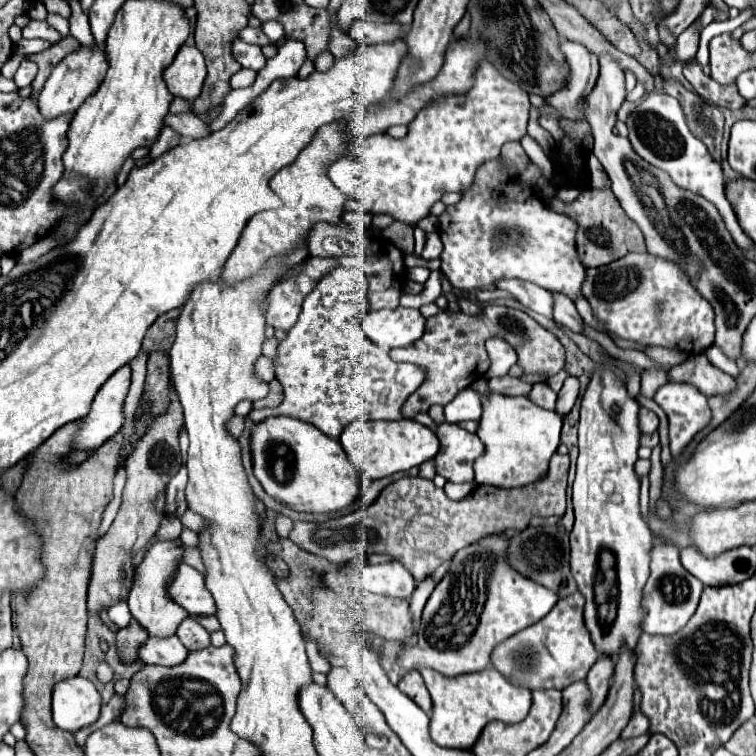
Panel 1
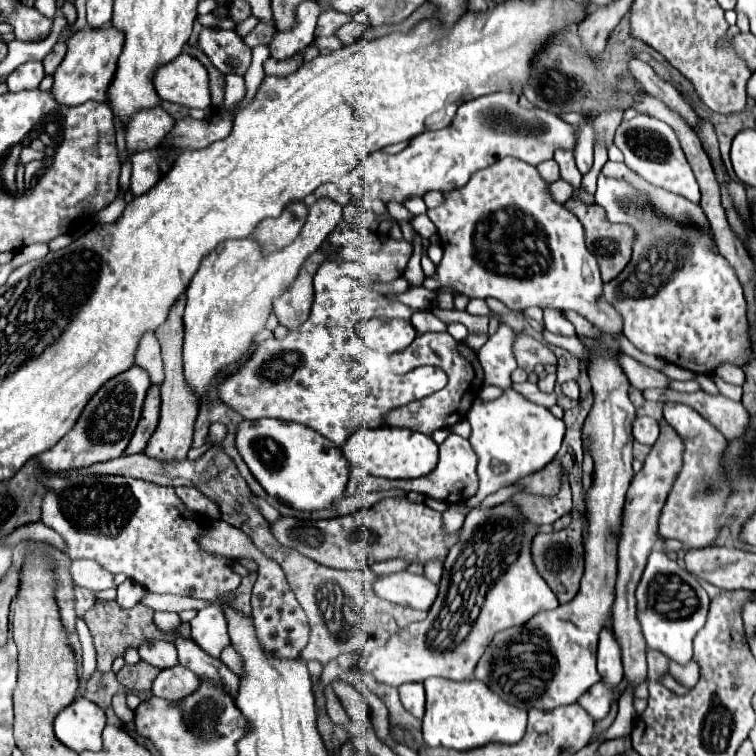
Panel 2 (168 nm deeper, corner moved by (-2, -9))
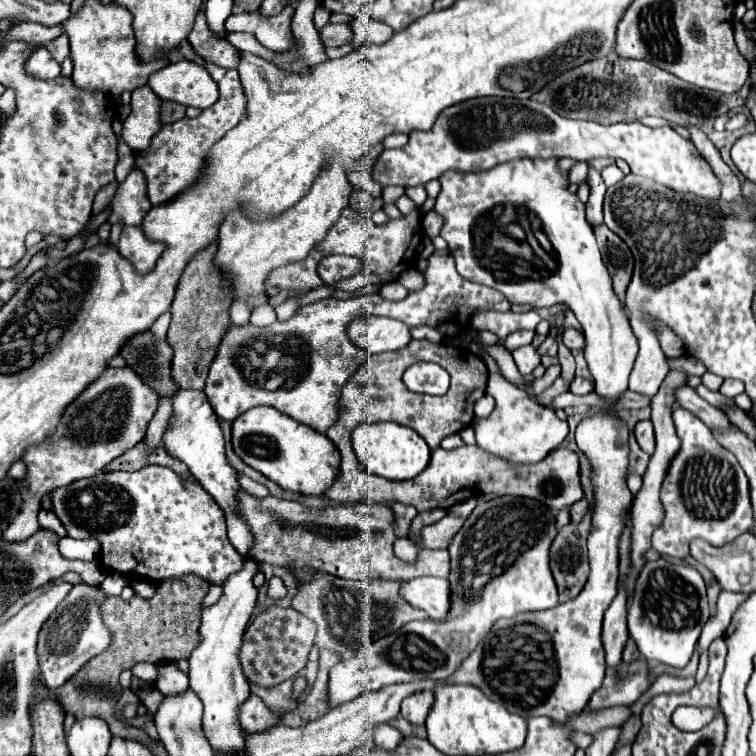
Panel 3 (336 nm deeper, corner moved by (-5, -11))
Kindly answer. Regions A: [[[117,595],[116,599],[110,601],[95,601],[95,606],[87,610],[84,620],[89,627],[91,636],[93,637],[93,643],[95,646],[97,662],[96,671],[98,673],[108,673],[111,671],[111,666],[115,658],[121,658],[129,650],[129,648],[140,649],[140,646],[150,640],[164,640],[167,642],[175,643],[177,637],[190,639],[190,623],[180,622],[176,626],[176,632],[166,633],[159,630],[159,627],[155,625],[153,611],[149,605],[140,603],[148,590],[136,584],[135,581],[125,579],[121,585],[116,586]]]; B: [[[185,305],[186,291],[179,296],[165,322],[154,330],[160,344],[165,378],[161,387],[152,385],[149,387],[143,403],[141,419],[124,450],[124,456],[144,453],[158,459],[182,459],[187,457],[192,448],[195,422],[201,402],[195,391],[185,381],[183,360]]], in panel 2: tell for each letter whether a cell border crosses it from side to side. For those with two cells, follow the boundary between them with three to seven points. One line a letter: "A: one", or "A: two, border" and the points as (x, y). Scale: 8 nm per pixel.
A: two, border (116, 599), (116, 602), (125, 608), (139, 603)
B: two, border (160, 387), (158, 421), (147, 441), (144, 453)

